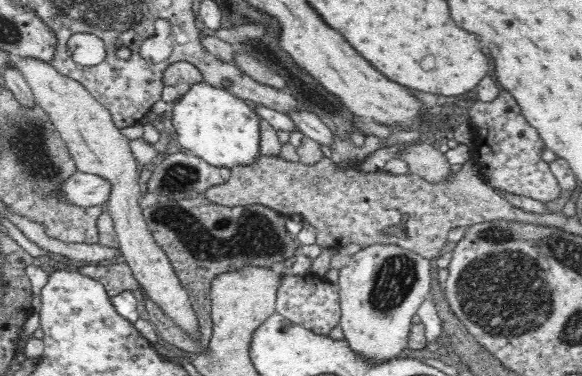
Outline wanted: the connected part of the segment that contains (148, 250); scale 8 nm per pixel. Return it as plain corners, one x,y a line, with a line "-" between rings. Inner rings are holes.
33,58
17,59
17,69
23,74
32,89
37,104
45,110
51,123
65,142
68,156
80,172
97,174
109,182
109,197
103,206
110,214
112,230
120,241
120,252
138,284
154,299
166,314
196,337
197,318
194,316
186,289
180,284
170,261
154,242
138,200
145,193
143,180
138,174
138,164
129,145
129,138
115,125
111,112
102,106
77,80
60,74
53,65

